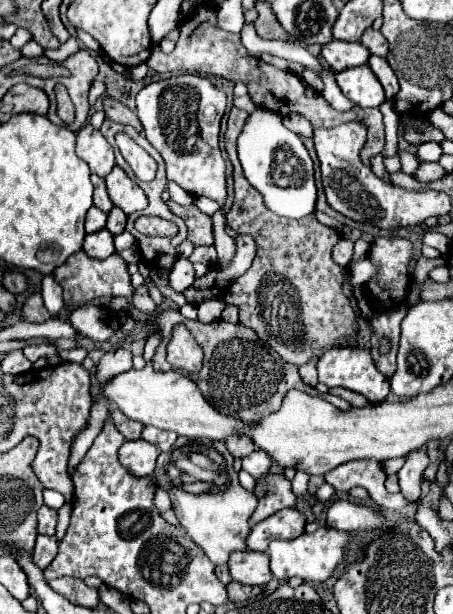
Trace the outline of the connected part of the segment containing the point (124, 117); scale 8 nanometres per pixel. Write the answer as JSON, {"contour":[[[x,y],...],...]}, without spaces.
{"contour":[[[105,96],[103,98],[103,108],[105,108],[105,116],[109,116],[111,120],[115,120],[119,124],[129,124],[135,130],[141,130],[141,122],[139,122],[137,114],[133,110],[129,110],[125,104],[121,104],[121,102]]]}

